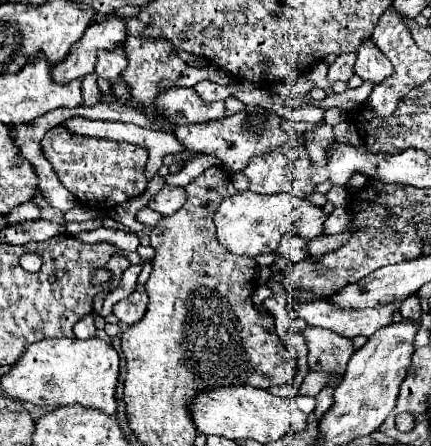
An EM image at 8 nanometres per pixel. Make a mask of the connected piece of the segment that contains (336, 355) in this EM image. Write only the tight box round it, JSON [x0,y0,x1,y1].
[300,325,354,387]

